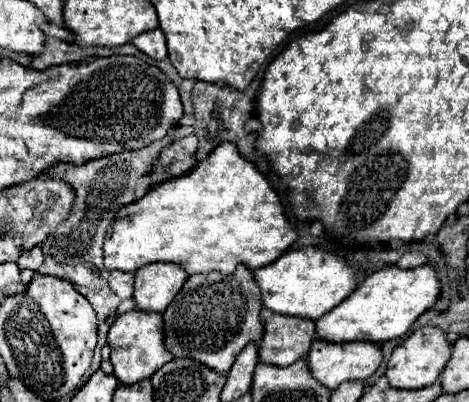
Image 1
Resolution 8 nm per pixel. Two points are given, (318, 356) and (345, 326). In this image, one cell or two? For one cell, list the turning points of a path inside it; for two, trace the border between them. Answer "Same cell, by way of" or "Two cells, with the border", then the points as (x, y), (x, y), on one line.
Two cells, with the border (317, 339), (332, 344), (355, 343), (355, 341), (361, 341), (361, 343), (374, 343), (377, 345), (381, 345)

